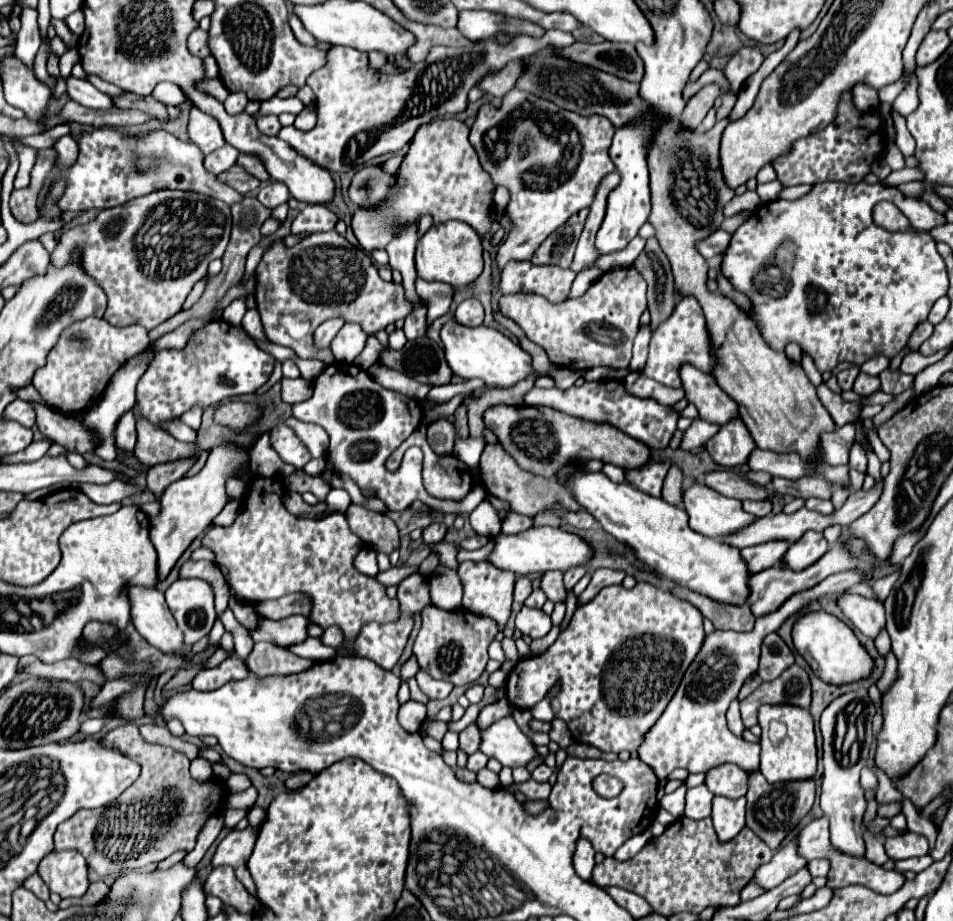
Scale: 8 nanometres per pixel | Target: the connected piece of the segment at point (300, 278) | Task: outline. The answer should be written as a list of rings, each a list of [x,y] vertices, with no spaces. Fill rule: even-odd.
[[[336,230],[312,234],[290,248],[284,244],[284,238],[274,240],[256,268],[254,298],[270,342],[292,348],[300,358],[318,358],[324,364],[334,360],[332,352],[316,350],[312,344],[312,332],[322,322],[340,316],[346,322],[360,324],[366,334],[376,334],[412,312],[412,306],[404,298],[404,288],[394,282],[384,282],[370,256],[362,248],[352,246]],[[288,314],[304,314],[308,320],[308,332],[302,338],[292,336],[282,326],[282,318]]]

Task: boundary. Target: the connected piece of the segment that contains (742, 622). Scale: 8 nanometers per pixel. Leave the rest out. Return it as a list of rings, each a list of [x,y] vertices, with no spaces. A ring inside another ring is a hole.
[[[690,592],[686,596],[704,618],[708,618],[716,628],[720,630],[738,630],[738,632],[750,632],[754,628],[754,616],[748,606],[730,606],[730,604],[718,604],[706,596]]]

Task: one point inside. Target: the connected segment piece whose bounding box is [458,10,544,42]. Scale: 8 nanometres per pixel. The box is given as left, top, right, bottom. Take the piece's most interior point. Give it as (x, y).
(475, 26)

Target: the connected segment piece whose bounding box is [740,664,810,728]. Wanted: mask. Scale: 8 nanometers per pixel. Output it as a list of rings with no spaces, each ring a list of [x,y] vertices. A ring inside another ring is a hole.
[[[790,666],[784,676],[760,684],[746,700],[740,702],[740,714],[746,728],[754,726],[756,710],[760,704],[794,704],[800,708],[810,706],[810,680],[808,674],[798,666]]]

